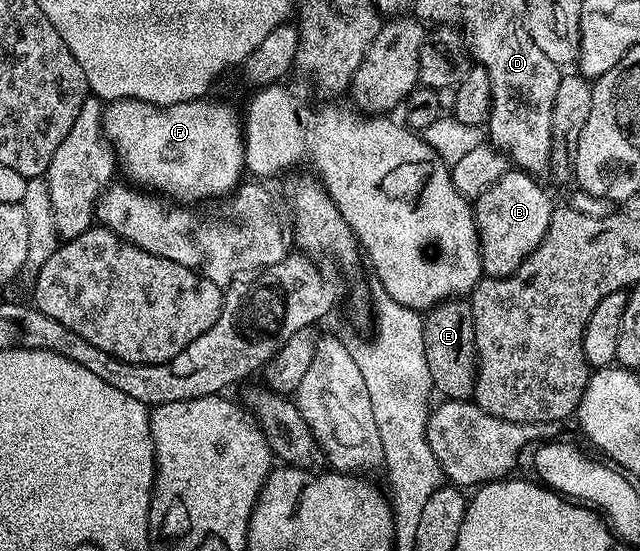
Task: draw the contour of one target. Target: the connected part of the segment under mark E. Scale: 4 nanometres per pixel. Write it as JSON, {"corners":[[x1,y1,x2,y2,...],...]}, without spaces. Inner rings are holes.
{"corners":[[451,299,437,302,425,314,422,330,424,331,424,355,428,359,428,371,432,375,432,383,443,398,452,401,464,401,474,396,474,379,478,371,478,352,474,342,474,320,469,300]]}

